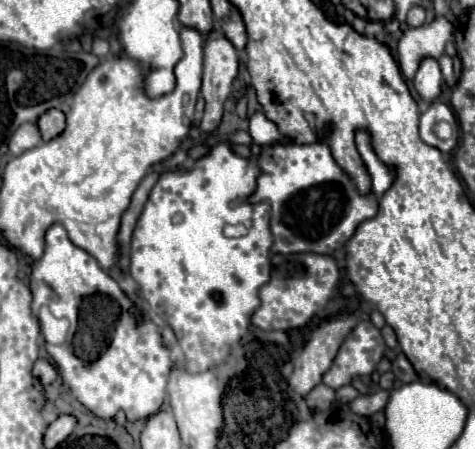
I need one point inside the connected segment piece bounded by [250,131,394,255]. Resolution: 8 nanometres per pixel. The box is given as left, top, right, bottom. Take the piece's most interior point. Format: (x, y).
(315, 208)

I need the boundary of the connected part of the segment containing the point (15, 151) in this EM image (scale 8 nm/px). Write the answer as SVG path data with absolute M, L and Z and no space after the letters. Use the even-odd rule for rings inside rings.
M24 123L20 125L20 129L16 129L16 133L12 135L10 141L10 155L20 155L26 149L32 149L36 145L42 143L42 135L38 129L38 123Z

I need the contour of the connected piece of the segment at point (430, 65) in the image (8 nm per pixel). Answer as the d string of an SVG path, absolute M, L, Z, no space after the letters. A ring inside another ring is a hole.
M424 59L420 63L420 69L414 77L414 87L420 95L420 99L430 105L434 103L442 93L442 73L436 59Z

